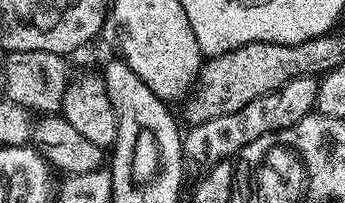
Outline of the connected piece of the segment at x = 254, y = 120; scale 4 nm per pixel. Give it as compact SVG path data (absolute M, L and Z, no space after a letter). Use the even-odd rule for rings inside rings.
M302 76L285 82L276 92L253 98L241 110L233 114L221 114L200 124L190 125L183 132L183 155L195 164L213 165L219 160L231 160L249 142L264 136L266 132L280 132L289 126L297 126L301 118L312 115L319 102L319 80L314 76Z

